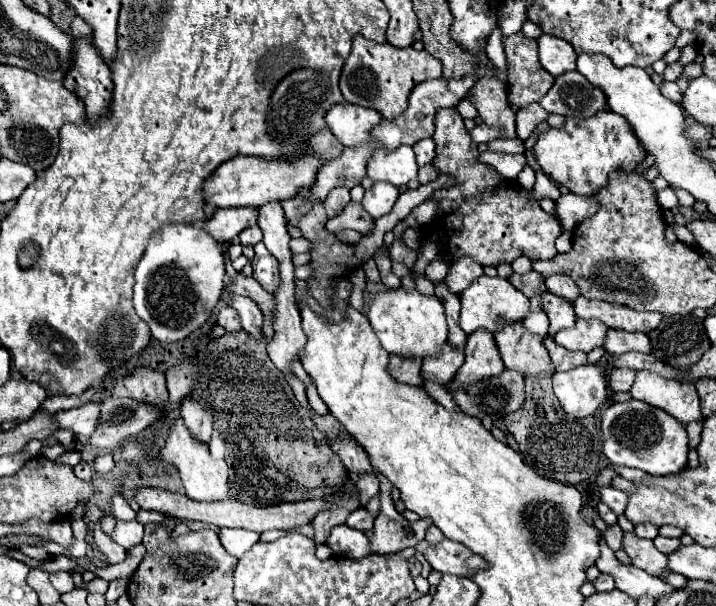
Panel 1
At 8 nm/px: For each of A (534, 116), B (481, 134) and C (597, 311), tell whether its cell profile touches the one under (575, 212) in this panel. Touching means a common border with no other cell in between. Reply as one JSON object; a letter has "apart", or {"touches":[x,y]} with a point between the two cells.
{"A":"apart","B":"apart","C":"apart"}

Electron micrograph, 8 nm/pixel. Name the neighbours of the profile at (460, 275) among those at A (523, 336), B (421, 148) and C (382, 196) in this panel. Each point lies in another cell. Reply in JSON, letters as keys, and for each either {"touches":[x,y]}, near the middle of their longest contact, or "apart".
{"A":"apart","B":"apart","C":"apart"}

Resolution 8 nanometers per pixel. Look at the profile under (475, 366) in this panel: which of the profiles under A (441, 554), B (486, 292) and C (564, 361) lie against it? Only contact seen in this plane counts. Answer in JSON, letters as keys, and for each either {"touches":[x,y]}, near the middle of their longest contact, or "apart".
{"A":"apart","B":{"touches":[480,329]},"C":"apart"}

